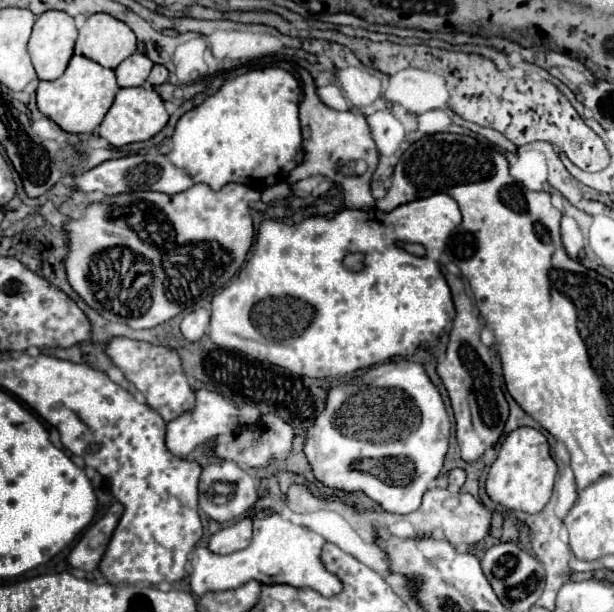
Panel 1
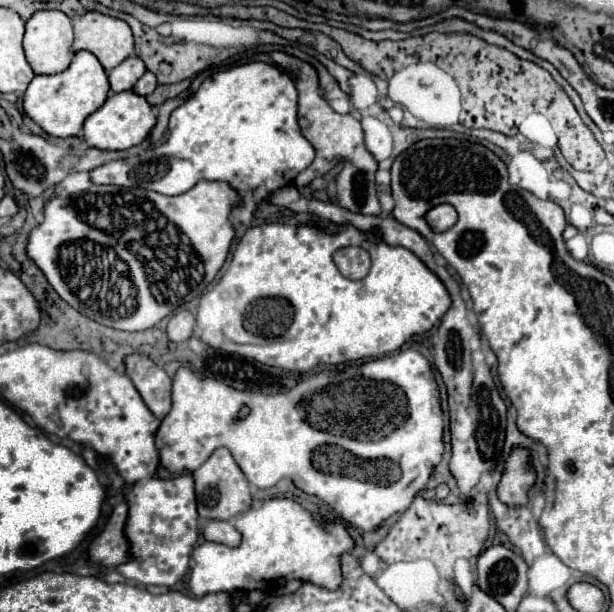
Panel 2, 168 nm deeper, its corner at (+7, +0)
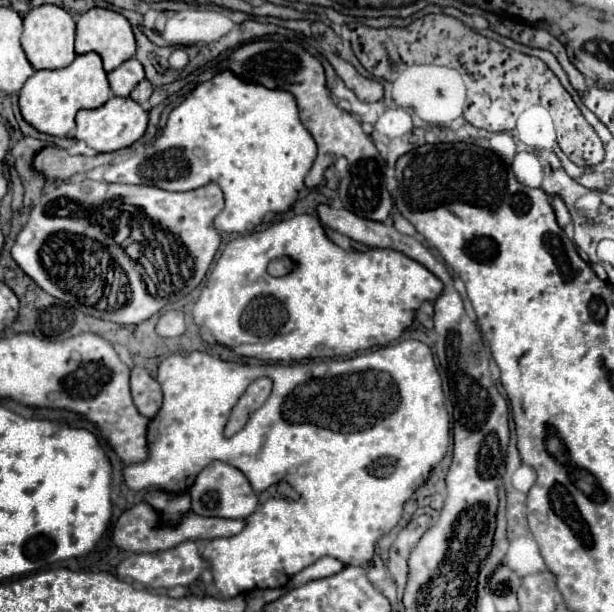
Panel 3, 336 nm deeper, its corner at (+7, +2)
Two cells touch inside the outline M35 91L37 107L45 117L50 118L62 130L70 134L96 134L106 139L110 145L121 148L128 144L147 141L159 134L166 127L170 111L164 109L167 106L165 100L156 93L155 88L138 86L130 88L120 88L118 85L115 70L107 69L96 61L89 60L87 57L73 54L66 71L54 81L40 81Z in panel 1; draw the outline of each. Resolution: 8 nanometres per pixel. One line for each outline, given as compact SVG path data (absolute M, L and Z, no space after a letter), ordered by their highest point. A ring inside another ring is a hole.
M73 54L66 71L54 81L40 81L35 91L37 107L62 130L70 134L96 134L108 113L116 92L120 90L115 70L107 69L87 57Z
M146 86L121 88L116 92L104 120L100 122L96 135L103 137L116 148L147 141L162 132L168 123L170 111L168 109L166 113L164 105L167 106L166 101L156 93L155 88Z

